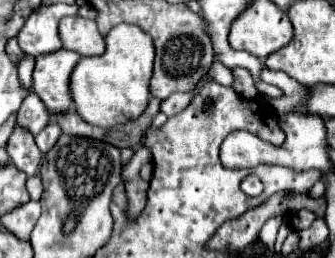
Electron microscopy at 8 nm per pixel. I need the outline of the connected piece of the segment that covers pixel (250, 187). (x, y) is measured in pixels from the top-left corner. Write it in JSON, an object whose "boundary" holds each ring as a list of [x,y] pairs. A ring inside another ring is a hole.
{"boundary":[[[256,175],[244,177],[242,183],[240,183],[240,187],[242,187],[242,191],[244,191],[248,197],[258,197],[258,195],[262,193],[262,189],[264,189],[262,181],[260,181]]]}

